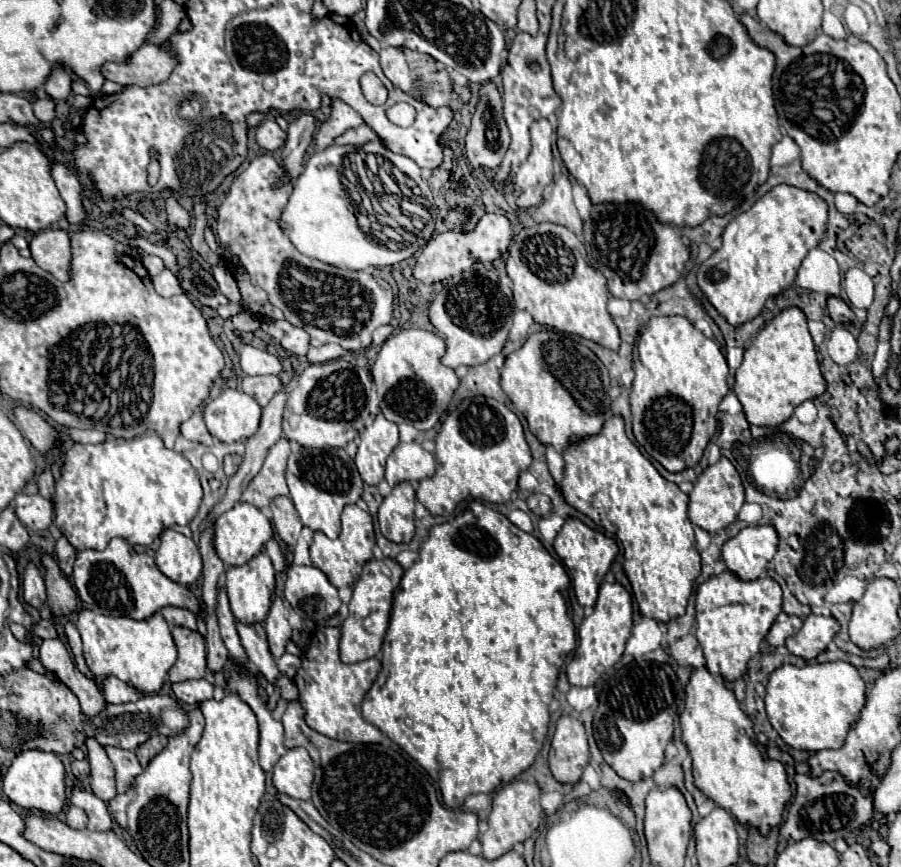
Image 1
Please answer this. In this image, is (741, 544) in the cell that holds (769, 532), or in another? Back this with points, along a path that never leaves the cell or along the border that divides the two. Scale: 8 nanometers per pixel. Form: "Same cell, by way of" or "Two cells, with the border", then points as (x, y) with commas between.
Same cell, by way of (755, 534)

